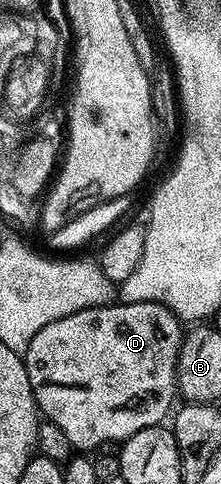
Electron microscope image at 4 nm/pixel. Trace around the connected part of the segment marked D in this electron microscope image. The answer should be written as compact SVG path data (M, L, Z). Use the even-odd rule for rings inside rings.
M124 302L86 308L46 324L22 355L37 411L62 430L76 452L96 452L106 440L123 442L142 428L161 425L177 397L176 360L182 337L181 319L157 302Z

